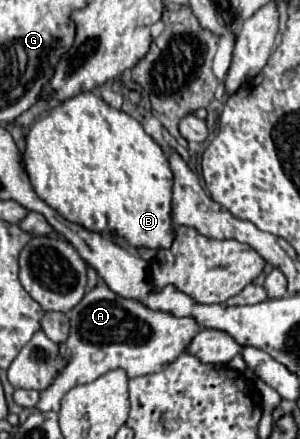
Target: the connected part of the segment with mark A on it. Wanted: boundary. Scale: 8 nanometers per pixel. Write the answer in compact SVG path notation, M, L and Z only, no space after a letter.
M99 283L93 291L89 291L75 309L69 311L71 319L71 333L65 343L61 343L61 353L65 359L69 359L69 365L63 369L63 373L57 375L53 385L45 391L41 391L41 401L37 403L39 411L59 411L61 397L75 385L91 383L103 373L111 369L125 369L129 377L139 377L155 371L163 371L167 365L171 365L181 353L185 353L191 339L201 331L201 325L193 317L175 317L171 313L153 311L145 307L141 301L125 299L117 293L113 293L105 283Z

